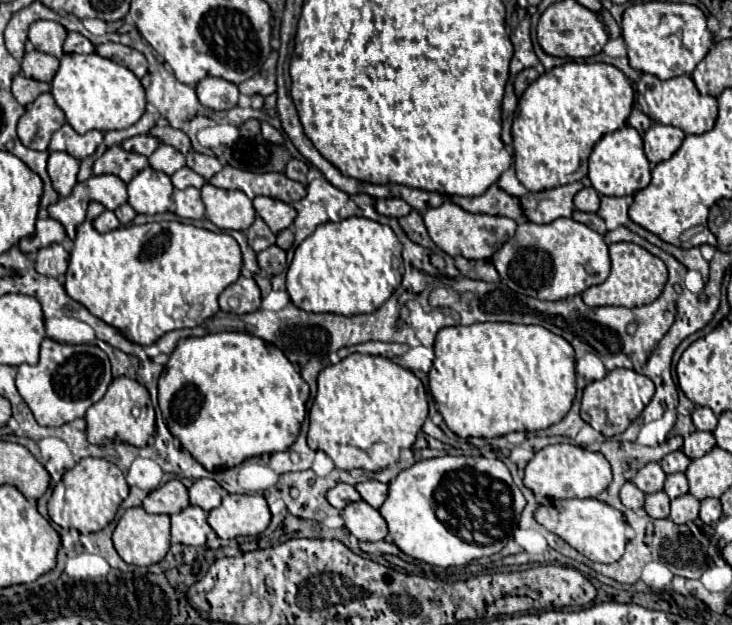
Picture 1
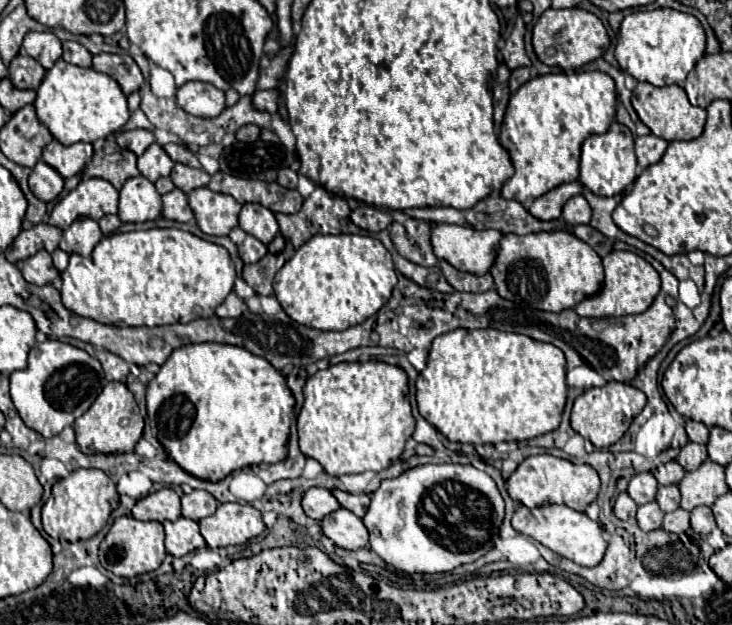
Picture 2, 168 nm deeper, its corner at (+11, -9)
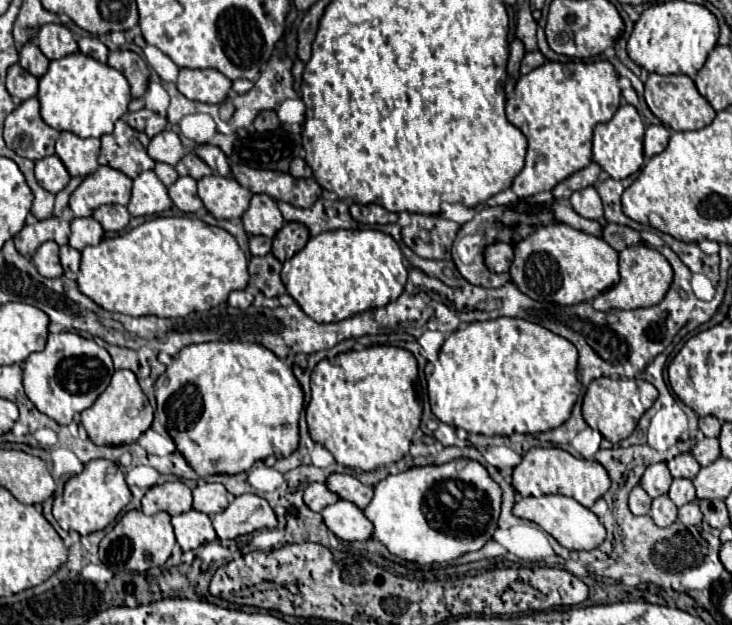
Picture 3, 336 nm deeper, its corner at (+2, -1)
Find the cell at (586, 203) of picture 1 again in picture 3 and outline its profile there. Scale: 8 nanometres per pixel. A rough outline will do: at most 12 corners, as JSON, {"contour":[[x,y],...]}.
{"contour":[[594,186],[576,190],[570,206],[590,220],[602,216],[602,200]]}

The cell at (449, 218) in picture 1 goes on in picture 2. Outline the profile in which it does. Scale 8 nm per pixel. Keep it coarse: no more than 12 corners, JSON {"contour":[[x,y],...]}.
{"contour":[[433,226],[433,250],[461,272],[491,270],[501,232]]}

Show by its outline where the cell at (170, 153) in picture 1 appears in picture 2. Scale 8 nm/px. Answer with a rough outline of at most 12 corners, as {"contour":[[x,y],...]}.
{"contour":[[157,142],[139,156],[139,172],[155,182],[175,162]]}

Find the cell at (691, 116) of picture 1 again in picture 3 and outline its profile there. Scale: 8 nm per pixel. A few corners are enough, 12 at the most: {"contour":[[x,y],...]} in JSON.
{"contour":[[650,74],[644,98],[672,130],[700,130],[714,108],[684,74]]}

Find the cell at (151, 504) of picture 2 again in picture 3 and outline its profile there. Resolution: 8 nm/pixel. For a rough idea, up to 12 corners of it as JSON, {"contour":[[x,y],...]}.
{"contour":[[180,480],[152,486],[144,514],[170,516],[192,508],[192,492]]}

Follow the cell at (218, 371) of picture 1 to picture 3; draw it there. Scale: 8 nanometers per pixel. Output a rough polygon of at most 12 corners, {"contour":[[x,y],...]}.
{"contour":[[252,342],[184,346],[158,420],[198,476],[298,448],[304,392]]}

